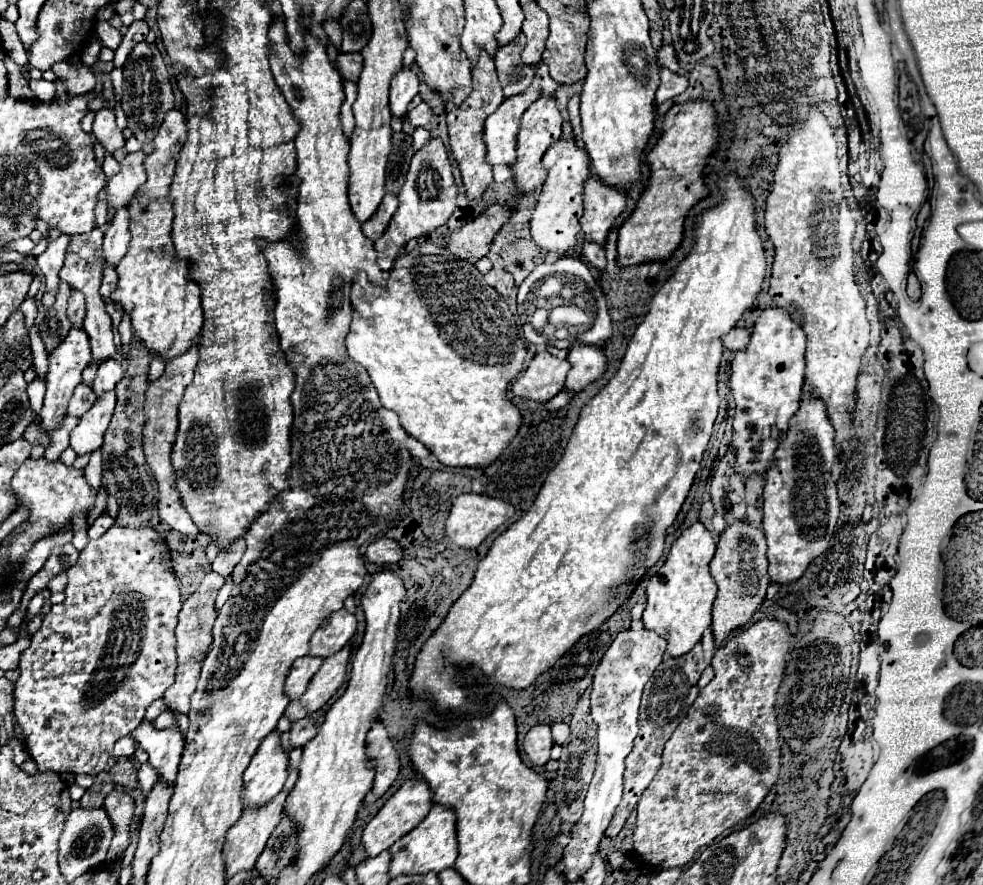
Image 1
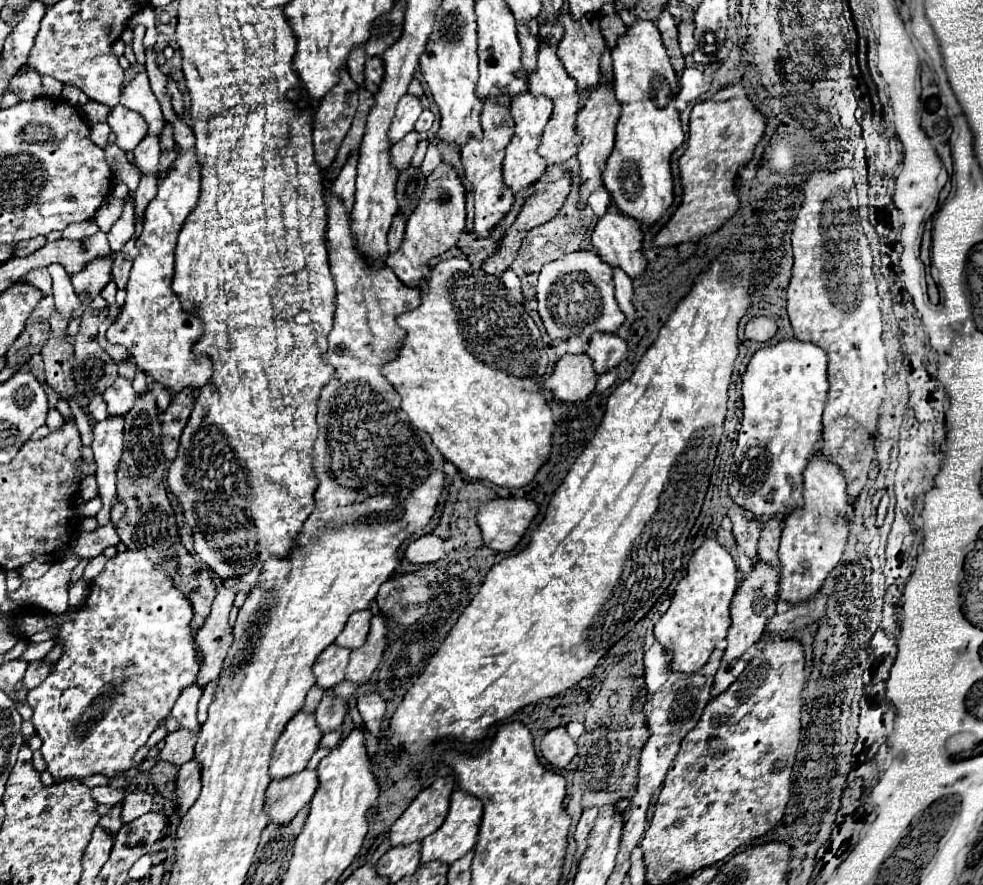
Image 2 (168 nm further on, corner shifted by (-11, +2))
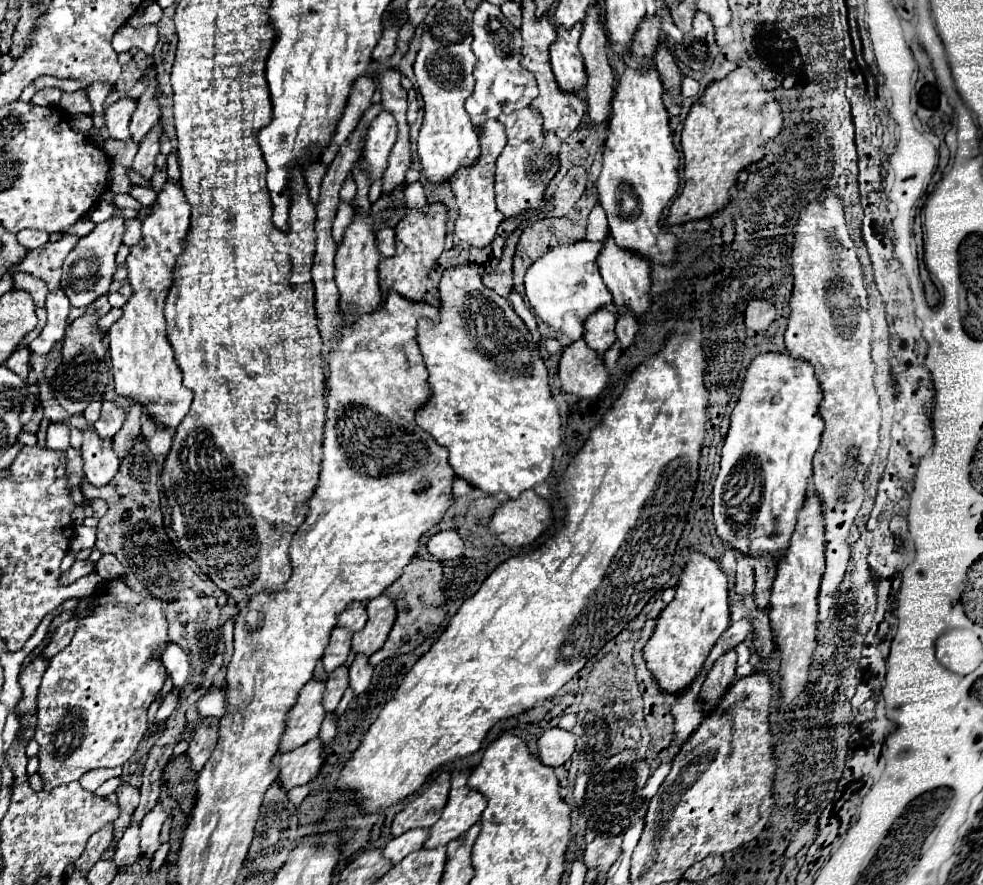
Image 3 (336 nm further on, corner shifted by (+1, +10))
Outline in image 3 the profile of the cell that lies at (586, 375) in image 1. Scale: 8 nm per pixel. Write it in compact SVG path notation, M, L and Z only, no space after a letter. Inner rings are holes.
M599 309L595 315L591 315L585 321L585 333L583 339L587 347L597 351L599 355L605 353L615 343L615 313L609 309Z

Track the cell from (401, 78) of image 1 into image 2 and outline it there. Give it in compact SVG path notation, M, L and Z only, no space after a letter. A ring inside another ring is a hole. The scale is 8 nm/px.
M403 95L401 101L397 103L395 109L395 117L391 121L391 129L389 129L389 143L395 145L397 141L401 141L409 131L413 131L415 121L421 115L421 101L419 97L413 95Z

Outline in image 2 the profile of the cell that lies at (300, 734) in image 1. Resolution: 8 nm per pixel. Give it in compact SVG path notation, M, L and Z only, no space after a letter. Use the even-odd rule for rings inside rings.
M329 689L323 697L323 701L317 707L317 723L321 727L321 731L333 731L337 727L341 727L343 717L347 713L347 699L343 697L335 697L333 691Z

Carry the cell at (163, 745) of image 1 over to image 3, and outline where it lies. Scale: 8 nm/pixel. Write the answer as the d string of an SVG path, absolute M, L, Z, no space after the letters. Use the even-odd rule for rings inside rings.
M169 643L163 653L163 663L173 681L173 691L181 691L187 683L187 673L189 673L189 661L187 661L185 651L177 647L175 643Z

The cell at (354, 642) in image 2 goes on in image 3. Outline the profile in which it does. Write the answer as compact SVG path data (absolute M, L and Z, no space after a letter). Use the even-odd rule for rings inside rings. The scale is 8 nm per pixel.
M353 601L347 605L347 609L339 615L339 621L337 621L337 627L343 627L347 631L361 631L367 623L367 611L365 611L365 603L361 601Z

